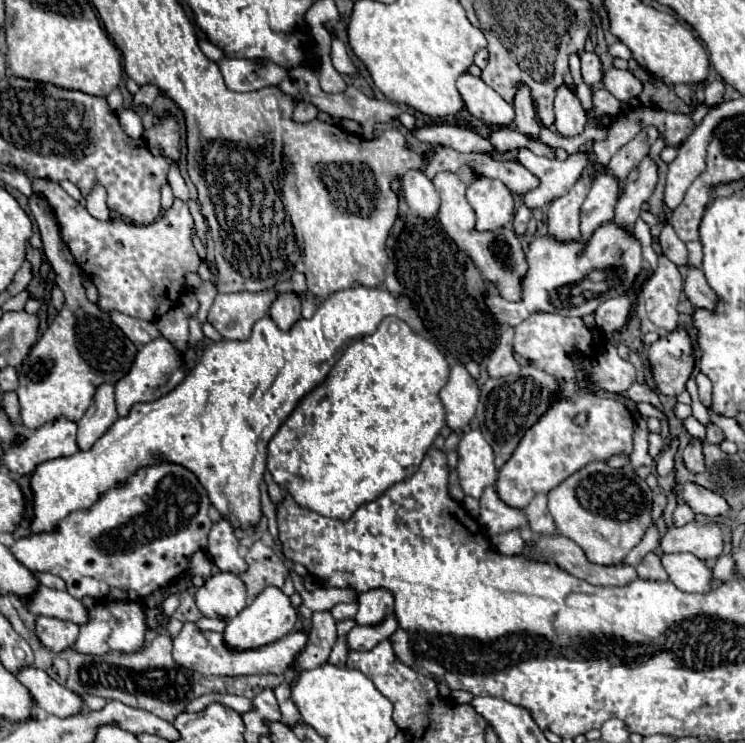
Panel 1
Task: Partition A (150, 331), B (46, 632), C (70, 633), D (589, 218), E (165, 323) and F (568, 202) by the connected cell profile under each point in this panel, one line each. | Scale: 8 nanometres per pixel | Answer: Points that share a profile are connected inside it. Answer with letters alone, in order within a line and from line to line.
A
B C
D
E
F

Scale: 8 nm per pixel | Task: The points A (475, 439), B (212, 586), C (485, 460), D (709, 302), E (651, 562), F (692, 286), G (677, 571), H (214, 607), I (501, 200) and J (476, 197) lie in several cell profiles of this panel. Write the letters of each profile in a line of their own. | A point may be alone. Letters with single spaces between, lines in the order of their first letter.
A C
B H
D F
E
G
I J

